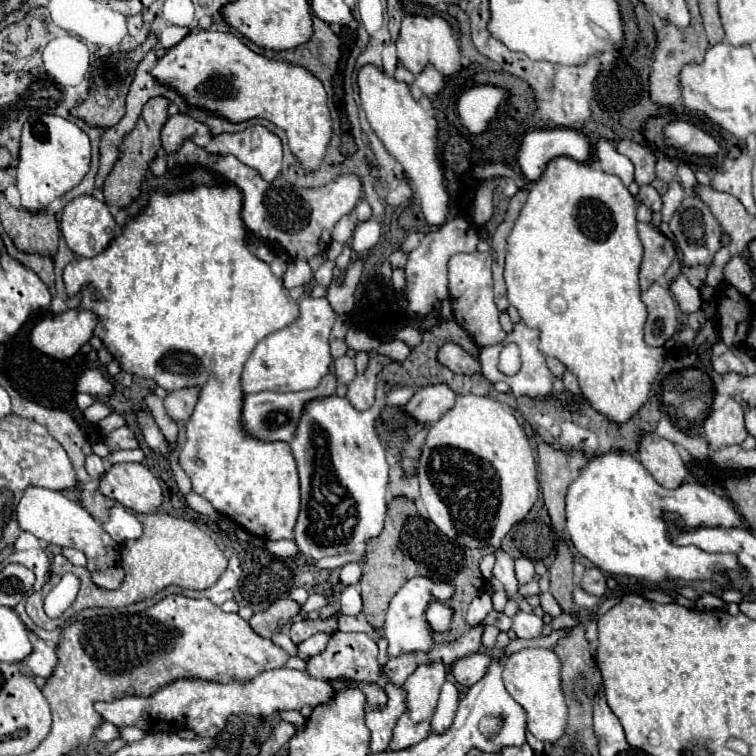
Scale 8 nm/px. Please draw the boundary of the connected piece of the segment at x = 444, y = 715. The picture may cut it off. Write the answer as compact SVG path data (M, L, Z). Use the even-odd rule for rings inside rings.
M445 681L441 687L441 697L435 709L435 715L431 719L431 729L441 733L445 729L451 727L455 711L457 711L457 701L459 701L459 693L455 689L455 685L451 681Z

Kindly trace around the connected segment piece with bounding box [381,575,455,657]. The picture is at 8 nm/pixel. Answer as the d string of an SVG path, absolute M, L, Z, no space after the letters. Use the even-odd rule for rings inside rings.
M423 575L423 577L409 579L395 593L395 597L391 599L389 609L387 609L387 619L381 627L381 633L389 643L387 655L389 657L399 657L399 655L405 655L405 653L415 653L415 651L421 651L421 653L431 651L435 641L433 641L431 625L427 623L427 615L425 615L427 607L433 601L439 601L439 603L451 601L453 593L455 593L455 587L451 583L447 583L445 579L439 579L439 577L433 577L433 575Z

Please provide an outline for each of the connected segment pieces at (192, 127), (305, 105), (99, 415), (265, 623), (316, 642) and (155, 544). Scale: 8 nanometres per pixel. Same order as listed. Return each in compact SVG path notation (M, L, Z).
M177 113L165 121L161 129L161 143L167 153L173 153L179 149L183 139L195 137L195 135L209 135L209 129L201 121L193 119L191 115Z
M193 31L185 39L181 39L181 43L167 49L167 53L155 65L153 75L159 79L159 83L173 85L185 97L187 103L203 107L207 111L215 111L221 117L227 117L229 121L237 123L253 117L269 119L277 127L285 129L293 155L299 157L299 161L307 171L319 167L325 155L327 141L331 137L331 117L327 109L327 93L323 85L307 69L283 61L271 61L263 55L257 55L233 33Z
M95 401L93 405L89 405L85 411L83 411L83 415L85 415L85 419L89 421L89 423L99 423L103 417L107 417L111 411L109 411L109 407L107 405L103 405L103 403L99 403L99 401Z
M277 599L267 611L261 611L261 613L255 613L251 619L249 619L249 625L251 629L261 635L261 637L271 637L273 633L281 631L283 625L295 617L299 613L299 603L293 601L293 599Z
M317 633L317 635L309 637L309 639L305 639L303 643L297 645L297 649L299 649L299 657L301 657L303 661L307 661L309 657L321 653L321 651L325 649L327 641L329 641L329 635L325 635L325 633Z
M139 513L139 521L143 523L143 535L139 539L127 541L119 547L123 559L125 579L119 589L103 591L103 587L95 587L91 583L91 575L85 567L71 565L61 553L53 559L53 569L57 571L71 571L79 577L81 587L79 595L71 607L71 613L77 613L87 607L125 607L137 603L141 599L153 597L157 591L165 589L167 585L179 585L185 589L207 589L211 587L219 575L227 569L227 557L217 547L217 543L201 531L193 521L173 517L167 513Z

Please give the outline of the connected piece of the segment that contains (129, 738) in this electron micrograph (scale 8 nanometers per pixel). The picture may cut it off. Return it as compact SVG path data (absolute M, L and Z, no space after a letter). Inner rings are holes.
M123 727L121 731L119 731L121 735L121 739L125 741L125 743L133 743L133 741L139 741L139 739L143 739L143 731L141 729L137 729L137 727Z

